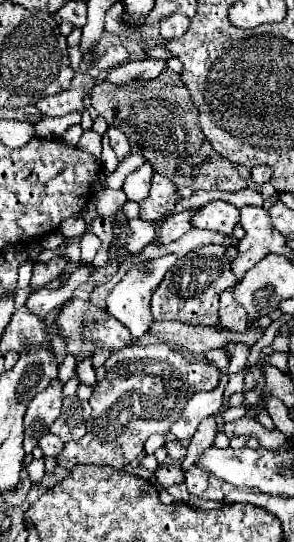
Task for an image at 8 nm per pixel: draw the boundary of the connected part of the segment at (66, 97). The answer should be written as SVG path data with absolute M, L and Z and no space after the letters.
M69 89L69 91L61 91L53 97L41 99L37 101L37 109L45 115L51 117L63 117L67 113L83 113L85 111L85 103L83 103L83 91L81 89Z

